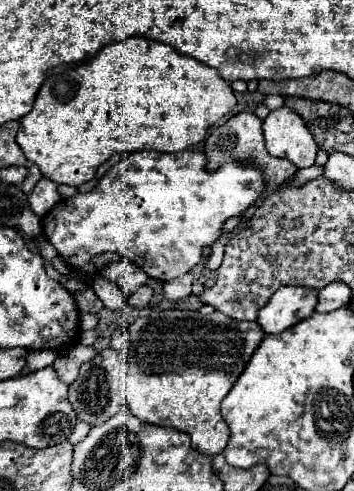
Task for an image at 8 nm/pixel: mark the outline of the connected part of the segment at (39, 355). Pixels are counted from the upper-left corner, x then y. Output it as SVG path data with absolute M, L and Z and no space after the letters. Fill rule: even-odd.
M33 350L33 352L29 352L29 358L27 358L27 370L33 372L39 368L51 366L55 358L57 358L55 350Z

